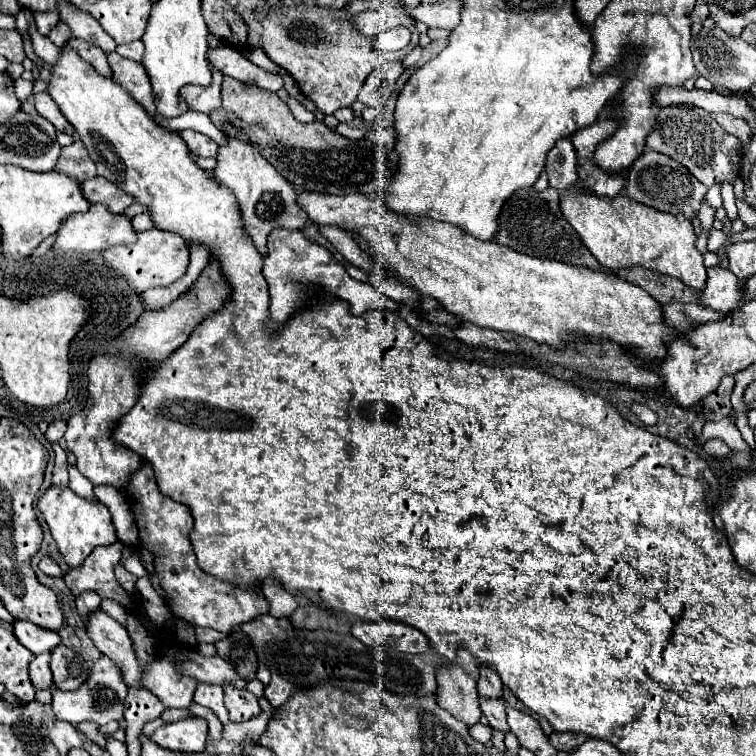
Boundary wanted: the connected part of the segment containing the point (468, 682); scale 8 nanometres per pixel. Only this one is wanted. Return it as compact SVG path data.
M465 648L457 650L457 658L453 662L437 666L439 704L467 726L473 726L481 718L477 678L477 660Z

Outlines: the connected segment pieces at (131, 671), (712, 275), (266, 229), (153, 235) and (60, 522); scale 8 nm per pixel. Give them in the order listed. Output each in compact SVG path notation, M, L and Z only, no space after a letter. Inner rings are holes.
M97 608L87 618L85 628L87 628L87 636L99 648L99 652L109 656L121 668L125 684L141 686L143 668L139 668L137 664L137 656L135 656L135 650L131 646L125 626L121 626L117 620L113 620L109 614Z
M713 266L707 270L707 288L699 292L701 304L717 312L733 312L743 304L745 280L737 278L727 266Z
M229 138L229 144L219 148L213 178L221 182L221 186L229 188L237 198L245 232L249 234L261 256L267 256L267 236L275 228L299 230L309 224L309 216L297 204L295 188L285 182L285 178L281 178L281 174L277 174L277 170L269 166L269 162L263 162L259 150L255 146L247 146L247 142L237 142L235 138Z
M147 230L147 232L139 232L137 234L137 242L127 246L127 258L121 258L121 246L113 246L109 250L105 250L105 258L107 264L121 276L127 278L127 282L143 292L149 290L153 286L167 286L175 280L179 280L189 266L189 246L185 242L185 238L181 238L175 232L167 232L167 230Z
M49 486L37 506L47 520L51 534L57 540L57 546L59 546L65 562L71 568L81 566L81 562L91 554L91 550L95 546L117 542L117 534L115 534L115 526L113 526L109 508L105 504L101 504L99 500L87 500L87 498L77 496L69 486Z

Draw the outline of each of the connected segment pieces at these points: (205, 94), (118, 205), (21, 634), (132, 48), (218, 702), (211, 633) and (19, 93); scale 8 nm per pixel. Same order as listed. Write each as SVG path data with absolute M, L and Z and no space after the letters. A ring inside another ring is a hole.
M210 62L209 68L212 74L213 84L205 90L197 90L197 86L185 86L185 90L181 90L181 94L185 94L185 98L189 98L191 102L191 110L209 114L211 110L215 110L217 106L221 106L221 84L223 74L217 70Z
M101 176L85 180L83 194L91 204L97 204L97 202L107 204L109 210L113 210L113 212L123 212L125 208L129 208L133 204L133 198L125 190L121 190L117 184L109 182Z
M17 620L13 624L17 640L29 648L33 654L41 654L41 652L51 652L55 646L61 644L61 636L55 630L47 630L41 626L35 626L33 622L23 622Z
M133 40L133 42L119 44L119 46L117 46L117 54L125 56L125 58L133 58L135 62L141 62L143 52L145 52L145 48L143 48L143 42L141 42L141 40Z
M197 684L195 702L211 708L223 724L229 722L229 714L227 714L225 704L223 704L223 688L221 686L217 686L217 684Z
M195 628L195 632L197 632L197 642L199 642L199 644L213 644L213 642L229 636L229 634L217 632L217 630L213 630L213 628Z
M23 78L14 81L15 94L19 98L19 102L25 102L27 98L33 94L33 83Z

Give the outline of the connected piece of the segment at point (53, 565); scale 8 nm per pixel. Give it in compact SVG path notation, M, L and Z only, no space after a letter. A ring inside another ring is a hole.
M49 556L41 558L41 562L39 562L39 568L41 568L41 570L47 574L47 576L61 576L61 570L59 570L57 562L55 562L53 558L49 558Z

